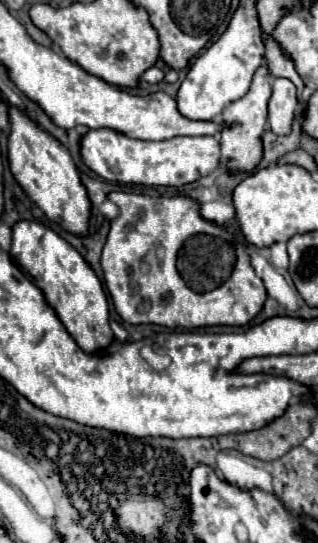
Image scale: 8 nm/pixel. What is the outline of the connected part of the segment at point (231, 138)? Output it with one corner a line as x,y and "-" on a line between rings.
260,66
254,74
250,90
236,102
228,104
224,108
222,120
230,124
230,128
224,128
220,134
220,148
222,148
222,158
220,158
220,168
230,170
230,172
250,172
262,158
262,144
260,144
260,134
264,132
266,118
268,118
268,101
272,94
272,84
270,84
270,72
266,66

